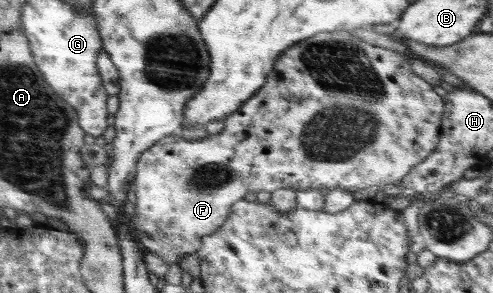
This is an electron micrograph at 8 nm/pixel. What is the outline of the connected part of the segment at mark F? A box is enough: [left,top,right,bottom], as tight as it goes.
[129,29,445,265]

